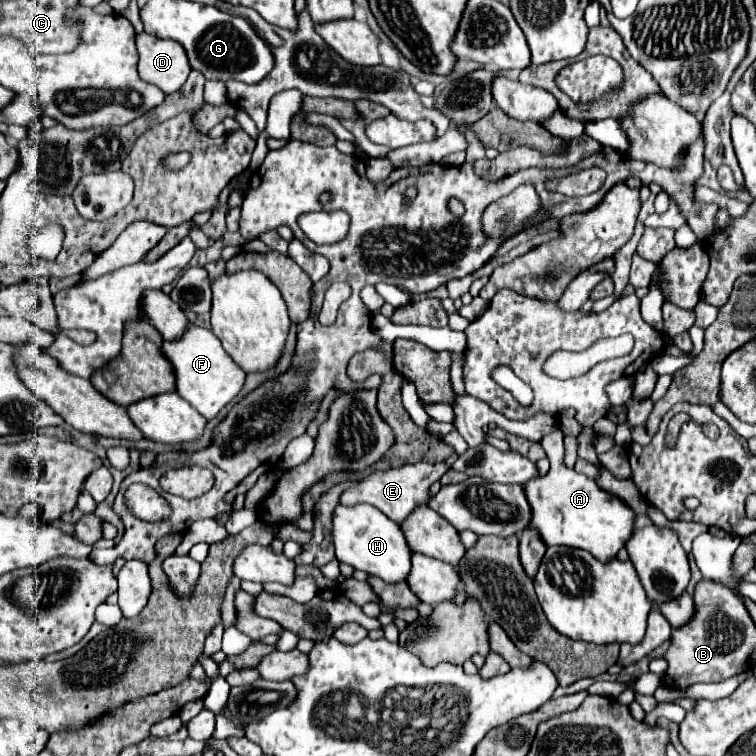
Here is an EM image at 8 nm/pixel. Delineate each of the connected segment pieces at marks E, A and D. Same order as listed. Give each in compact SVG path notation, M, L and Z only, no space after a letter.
M412 463L412 465L402 465L402 467L394 467L388 471L374 471L368 477L364 477L362 481L358 481L354 487L348 487L342 495L340 495L340 503L342 505L356 505L356 503L368 503L374 505L376 509L380 509L388 519L392 519L394 523L402 523L408 513L412 513L412 509L416 509L418 505L426 505L430 495L428 489L434 481L438 481L450 467L446 463Z
M556 429L542 437L540 445L550 459L550 471L524 485L530 503L530 529L536 529L546 547L564 545L592 553L600 561L610 561L632 535L632 509L618 497L602 491L594 479L576 473L564 465L562 431Z
M140 33L136 35L136 49L140 53L140 79L160 87L166 95L176 93L176 89L184 85L190 73L190 65L180 43Z

